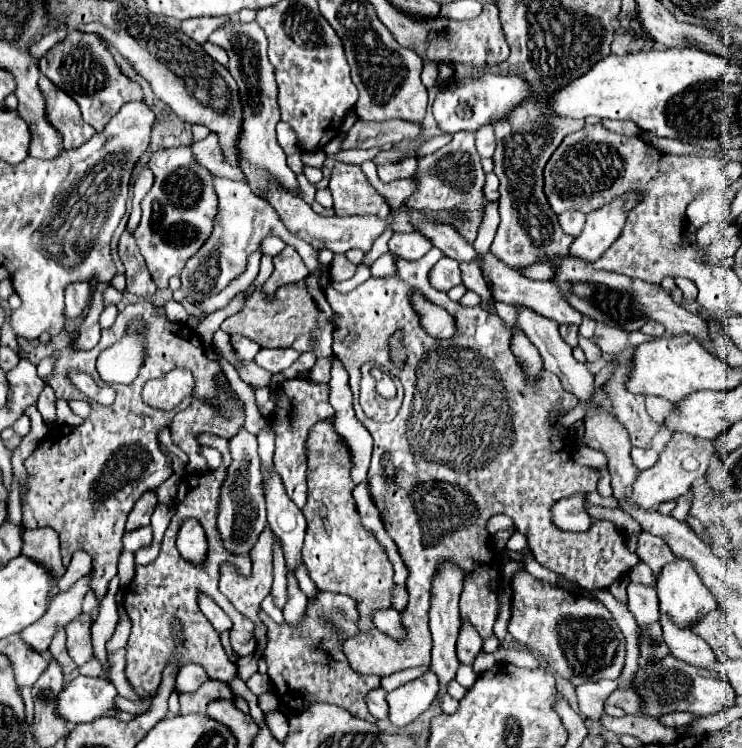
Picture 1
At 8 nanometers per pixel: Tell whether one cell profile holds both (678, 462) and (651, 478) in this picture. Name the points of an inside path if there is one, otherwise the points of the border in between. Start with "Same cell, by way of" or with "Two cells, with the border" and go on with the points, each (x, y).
Same cell, by way of (665, 472)

